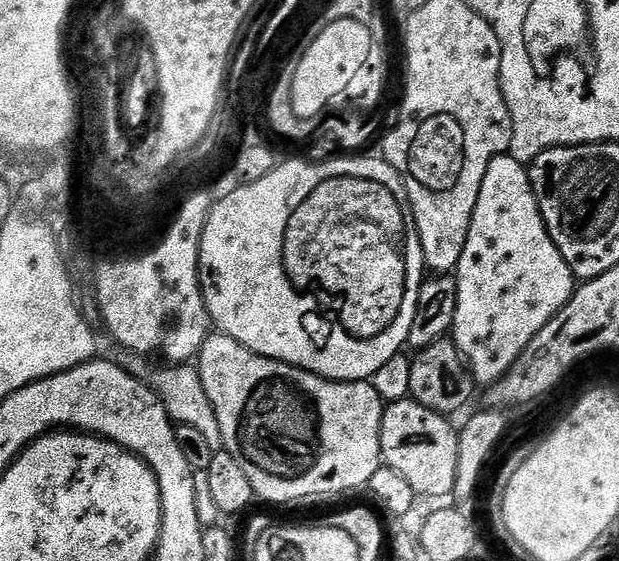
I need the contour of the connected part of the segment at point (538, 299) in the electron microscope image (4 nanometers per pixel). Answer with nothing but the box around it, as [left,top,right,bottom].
[450,156,578,388]

